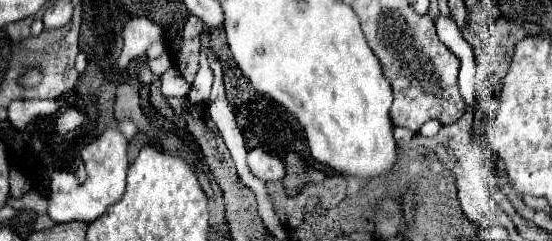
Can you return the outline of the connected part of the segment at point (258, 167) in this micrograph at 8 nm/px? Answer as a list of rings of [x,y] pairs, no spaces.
[[[251,149],[247,153],[249,171],[261,181],[281,181],[285,177],[285,163],[277,157],[271,157],[263,149]]]

